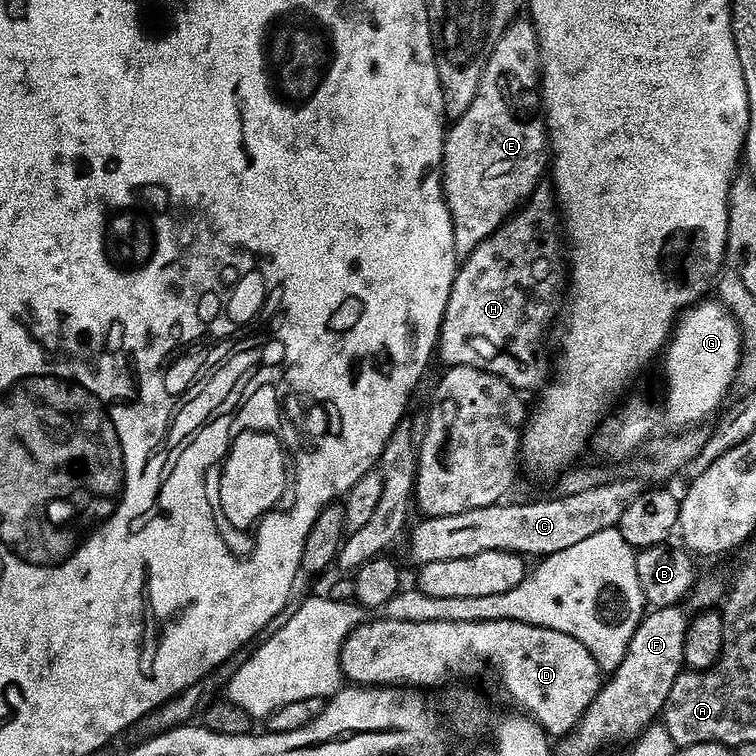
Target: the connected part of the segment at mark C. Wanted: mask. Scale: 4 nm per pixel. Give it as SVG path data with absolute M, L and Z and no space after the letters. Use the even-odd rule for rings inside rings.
M609 478L604 484L595 485L592 490L579 491L578 494L569 497L556 496L552 500L532 500L529 504L508 504L509 502L501 502L498 504L491 504L490 506L482 506L478 510L466 510L462 514L446 514L445 516L426 516L419 519L419 524L413 530L411 527L410 536L412 532L412 545L408 548L408 556L413 560L413 565L419 566L426 562L442 562L445 558L470 558L470 554L482 554L482 550L502 550L503 552L518 552L525 558L543 558L554 554L558 550L566 550L569 546L574 546L577 542L583 542L586 538L590 538L590 534L598 534L598 530L606 530L607 528L614 528L619 525L622 514L626 511L626 506L630 506L630 502L634 502L634 498L640 495L642 491L642 484L639 479L623 478L624 480L615 480Z

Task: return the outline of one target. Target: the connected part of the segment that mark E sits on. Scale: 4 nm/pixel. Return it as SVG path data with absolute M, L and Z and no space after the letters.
M517 18L506 26L502 38L494 46L490 58L484 67L484 73L478 86L478 94L474 94L474 102L466 109L466 114L462 114L456 120L451 121L444 138L444 201L452 215L452 229L454 230L454 246L461 257L469 256L478 245L494 230L498 230L504 225L505 220L528 199L530 193L541 183L540 175L546 172L546 157L549 155L548 129L544 122L542 111L542 101L540 98L540 39L536 33L536 28L528 18Z

